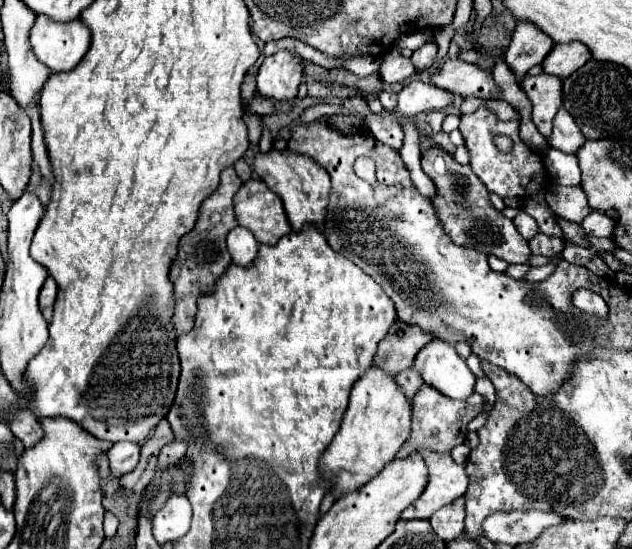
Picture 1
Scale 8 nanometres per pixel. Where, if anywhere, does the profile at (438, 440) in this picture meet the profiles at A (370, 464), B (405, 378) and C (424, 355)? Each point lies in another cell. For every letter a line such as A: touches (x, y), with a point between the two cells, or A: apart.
A: touches (410, 430)
B: touches (416, 393)
C: touches (444, 394)

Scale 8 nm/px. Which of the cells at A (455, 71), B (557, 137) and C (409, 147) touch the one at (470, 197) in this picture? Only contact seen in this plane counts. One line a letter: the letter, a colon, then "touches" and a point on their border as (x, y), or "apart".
A: apart
B: apart
C: touches (420, 163)

